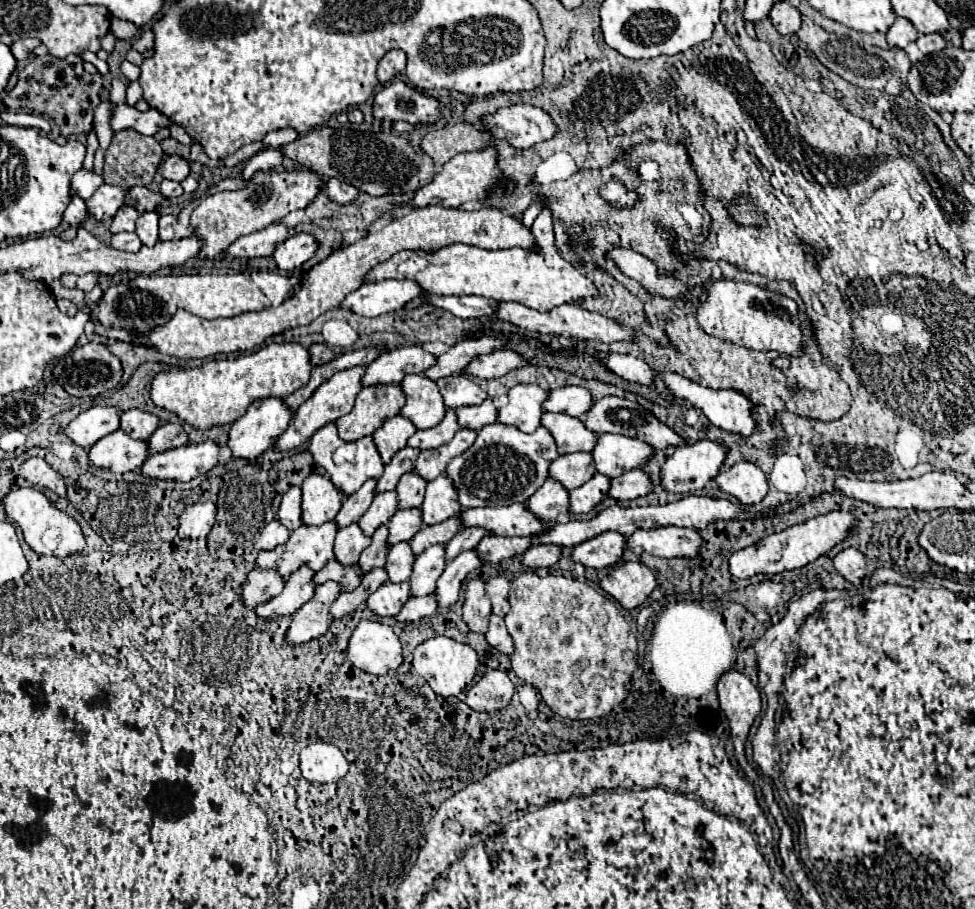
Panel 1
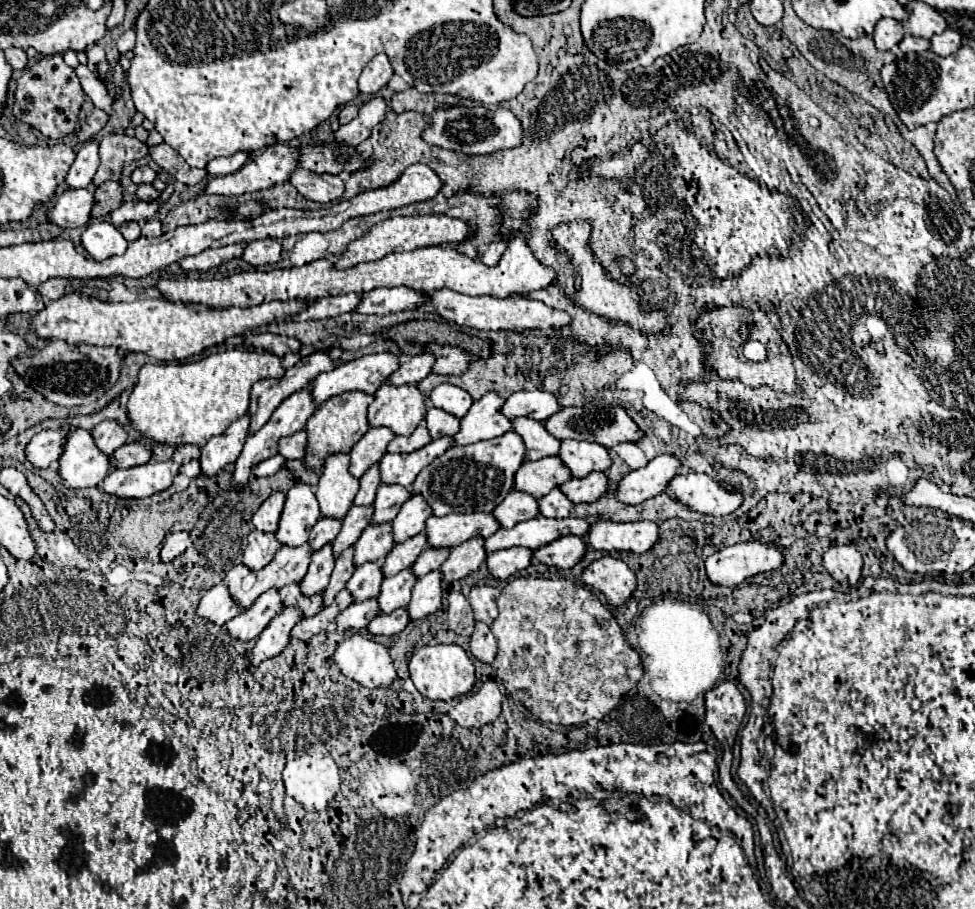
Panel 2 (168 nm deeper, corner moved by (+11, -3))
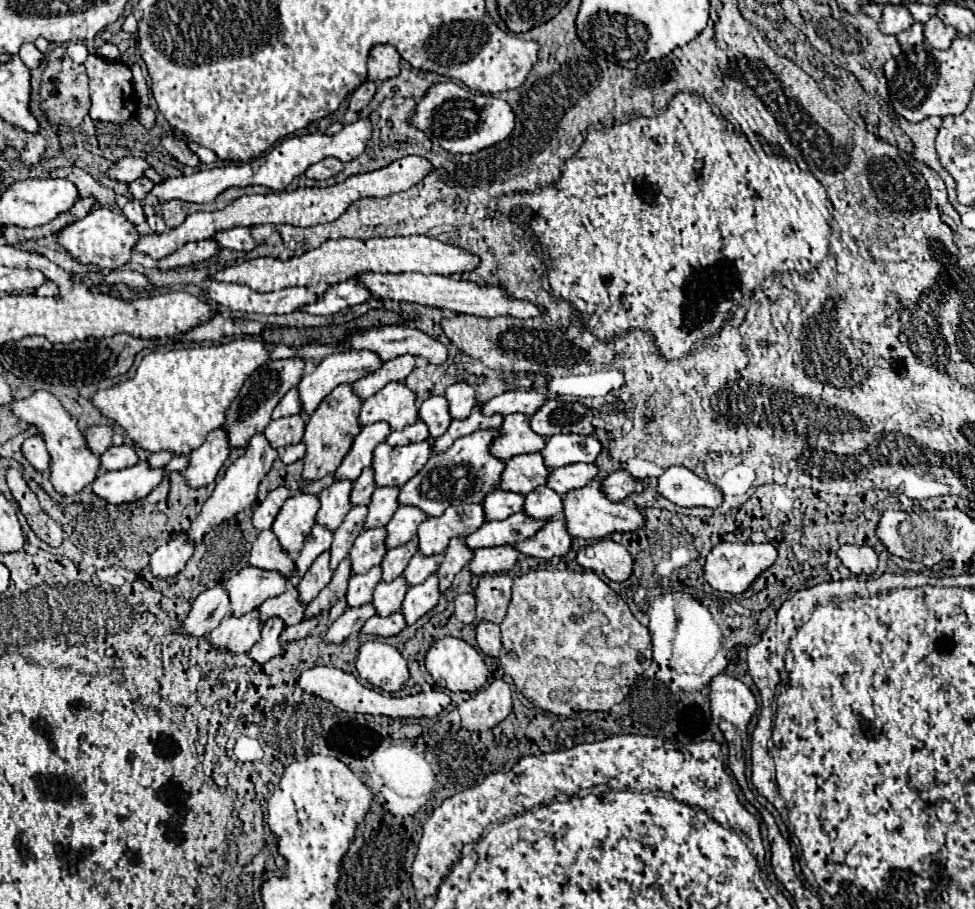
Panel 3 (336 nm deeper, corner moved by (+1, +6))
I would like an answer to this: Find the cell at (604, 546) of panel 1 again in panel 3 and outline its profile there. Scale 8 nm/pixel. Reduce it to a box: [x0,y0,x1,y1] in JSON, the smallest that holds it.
[514,519,572,559]

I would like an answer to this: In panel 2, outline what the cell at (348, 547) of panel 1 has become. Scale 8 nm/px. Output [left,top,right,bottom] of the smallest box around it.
[302,544,336,596]

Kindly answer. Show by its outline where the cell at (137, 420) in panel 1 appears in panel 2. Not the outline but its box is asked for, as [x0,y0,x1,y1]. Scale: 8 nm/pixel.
[92,422,128,454]

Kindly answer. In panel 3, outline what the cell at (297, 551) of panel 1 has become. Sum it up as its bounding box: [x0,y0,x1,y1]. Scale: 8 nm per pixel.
[226,565,300,617]

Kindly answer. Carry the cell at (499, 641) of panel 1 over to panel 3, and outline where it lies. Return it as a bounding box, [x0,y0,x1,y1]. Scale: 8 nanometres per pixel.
[476,621,502,657]

